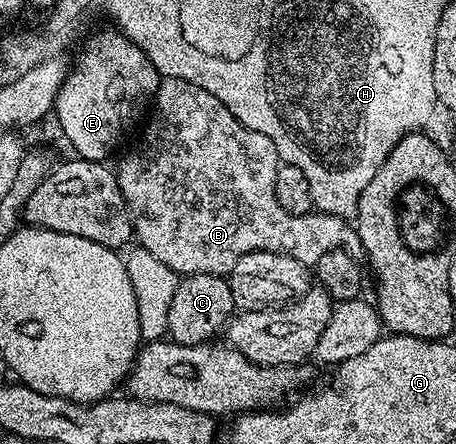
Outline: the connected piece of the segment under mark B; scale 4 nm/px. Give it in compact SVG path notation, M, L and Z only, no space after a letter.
M165 77L161 80L156 96L150 105L151 112L156 112L152 118L149 116L148 130L144 133L144 138L137 143L136 149L132 149L120 161L120 169L115 170L116 178L120 184L122 195L126 199L128 213L132 217L132 232L139 248L150 251L150 255L155 255L157 259L162 259L166 267L170 267L178 275L191 275L193 273L215 273L217 275L227 275L232 272L234 263L242 259L242 255L247 253L275 253L277 250L283 251L289 257L298 259L298 263L314 267L318 263L321 253L329 253L332 249L347 249L349 253L356 255L361 252L360 240L356 234L355 228L345 218L335 217L329 213L313 211L306 215L290 215L282 203L278 203L278 195L274 191L274 179L276 170L280 168L282 159L276 153L274 143L266 135L258 131L250 131L222 103L222 99L214 99L210 91L198 87L194 83L186 83L186 79L174 79Z

